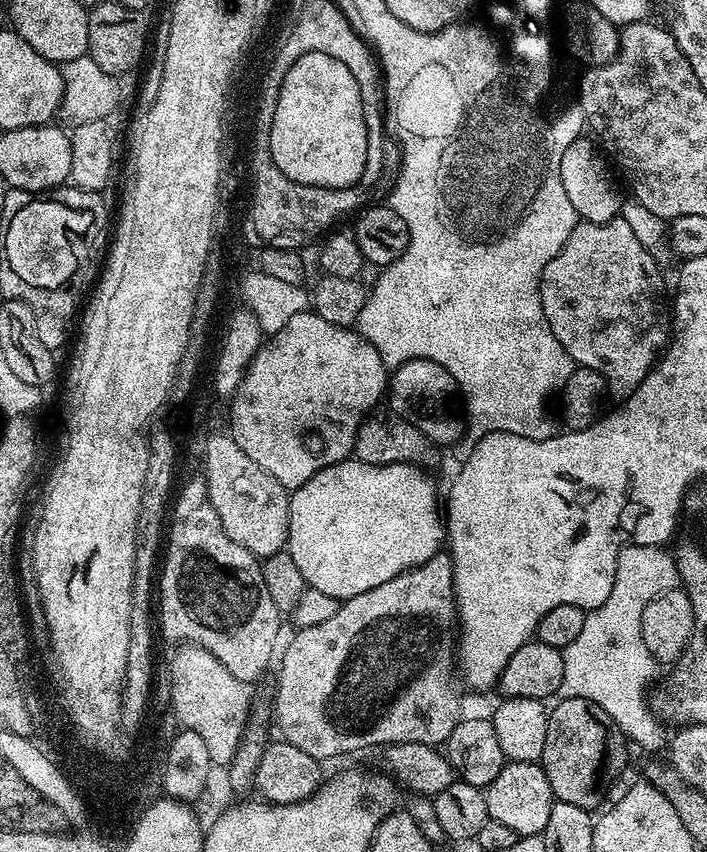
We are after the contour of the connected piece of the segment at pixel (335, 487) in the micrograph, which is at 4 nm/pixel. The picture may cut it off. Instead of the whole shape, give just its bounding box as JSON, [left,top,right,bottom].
[286,458,446,602]

